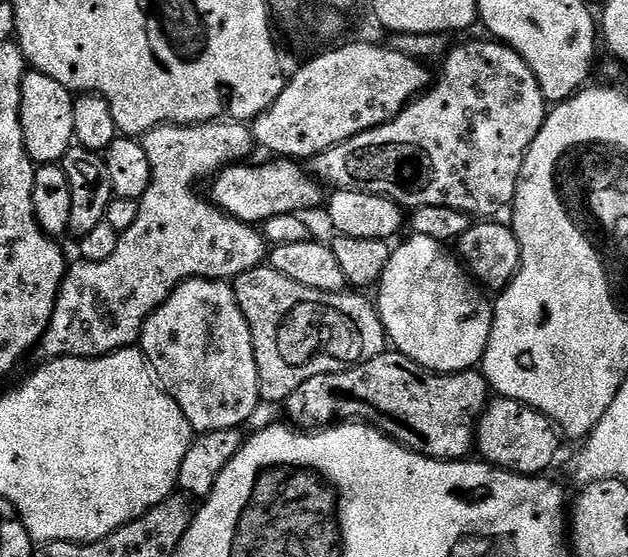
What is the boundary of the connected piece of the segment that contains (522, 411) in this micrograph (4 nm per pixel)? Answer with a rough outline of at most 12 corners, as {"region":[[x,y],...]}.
{"region":[[505,396],[476,426],[479,459],[519,476],[556,460],[546,414]]}

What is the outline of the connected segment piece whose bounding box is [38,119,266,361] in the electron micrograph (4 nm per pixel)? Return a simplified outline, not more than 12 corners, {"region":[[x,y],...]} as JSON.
{"region":[[239,120],[144,133],[152,177],[106,262],[76,262],[45,361],[131,348],[188,280],[266,241],[196,183],[251,157]]}

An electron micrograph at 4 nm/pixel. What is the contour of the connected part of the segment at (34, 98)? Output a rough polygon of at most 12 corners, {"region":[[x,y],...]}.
{"region":[[29,70],[22,134],[32,163],[60,164],[74,144],[74,96]]}

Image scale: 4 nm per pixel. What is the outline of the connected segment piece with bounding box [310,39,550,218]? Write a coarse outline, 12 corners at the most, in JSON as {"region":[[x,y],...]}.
{"region":[[457,43],[389,124],[315,157],[336,190],[492,218],[550,104]]}

